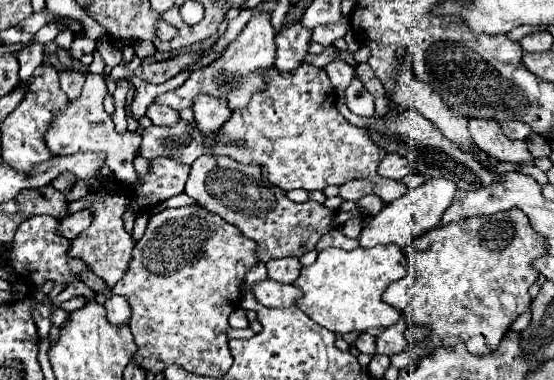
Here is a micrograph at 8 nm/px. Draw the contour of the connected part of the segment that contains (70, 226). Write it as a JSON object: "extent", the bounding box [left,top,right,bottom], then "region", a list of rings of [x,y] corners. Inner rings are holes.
{"extent":[58,210,92,240],"region":[[[80,210],[80,212],[70,214],[60,220],[58,234],[72,240],[72,238],[76,238],[76,234],[80,234],[80,230],[88,228],[88,222],[92,222],[92,218],[88,218],[88,210]]]}

